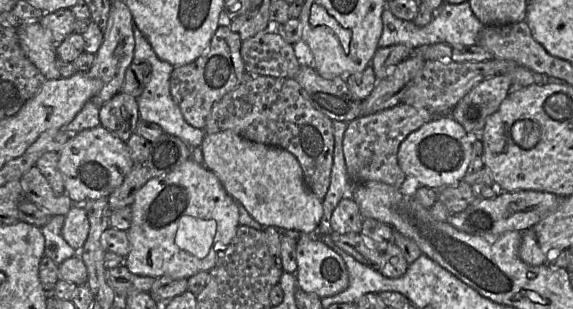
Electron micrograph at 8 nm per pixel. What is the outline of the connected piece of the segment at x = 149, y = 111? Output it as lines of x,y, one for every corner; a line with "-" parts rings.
136,27
134,28
134,39
135,49
133,63
146,64
149,69
148,81
144,90
142,94
136,98
140,120
156,123
165,133
181,138
184,142
193,147
192,159
199,164
205,165
200,145
202,144
206,132
204,129
195,128
186,122
178,104
170,92
170,77
174,66
157,56
146,37

